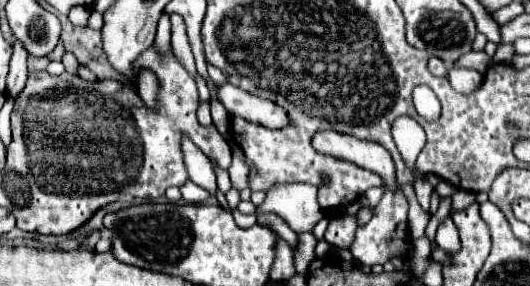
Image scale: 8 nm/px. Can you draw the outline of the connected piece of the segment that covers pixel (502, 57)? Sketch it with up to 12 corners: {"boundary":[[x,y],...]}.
{"boundary":[[502,44],[496,50],[496,64],[510,64],[514,56],[512,44]]}

